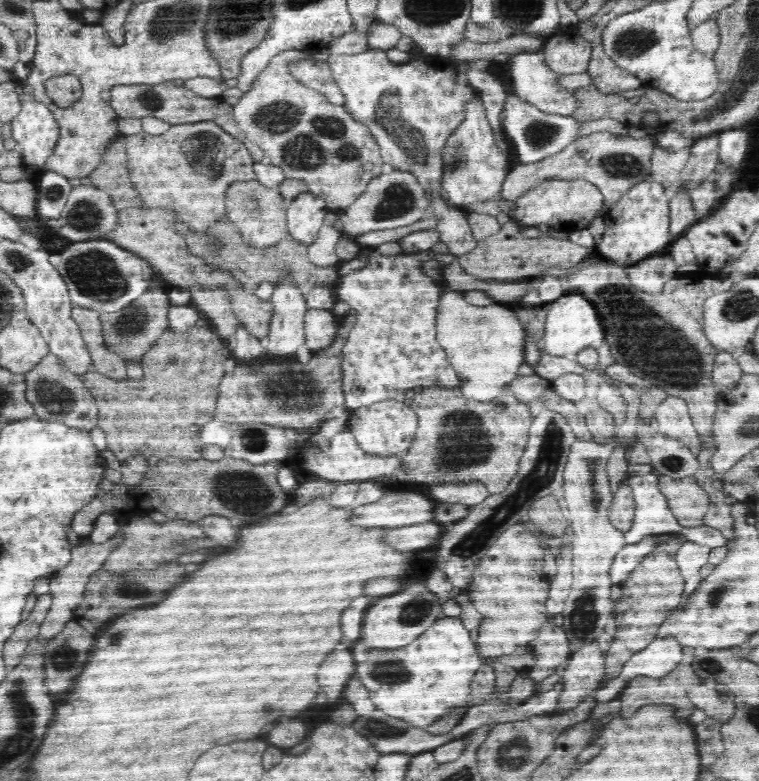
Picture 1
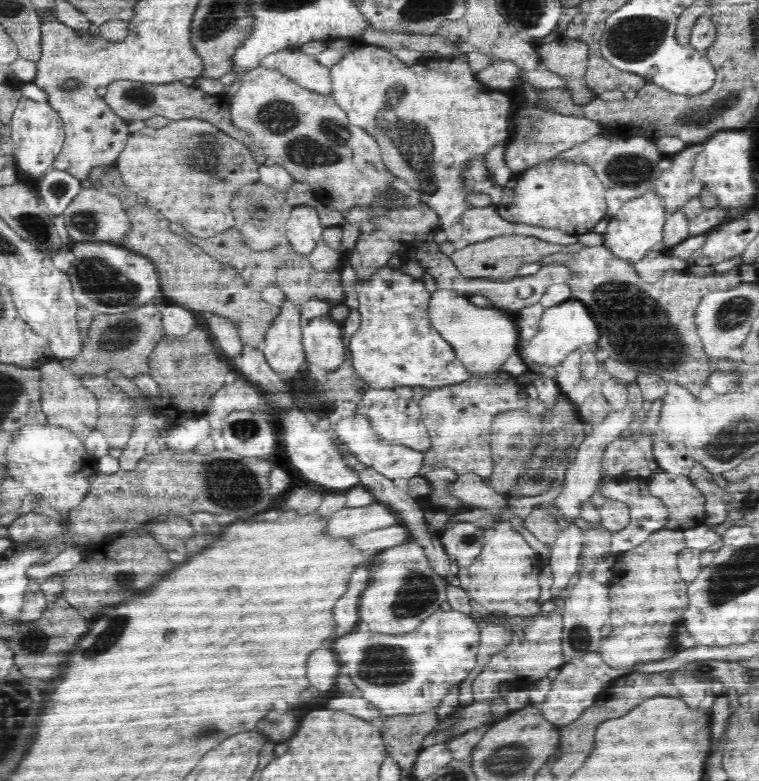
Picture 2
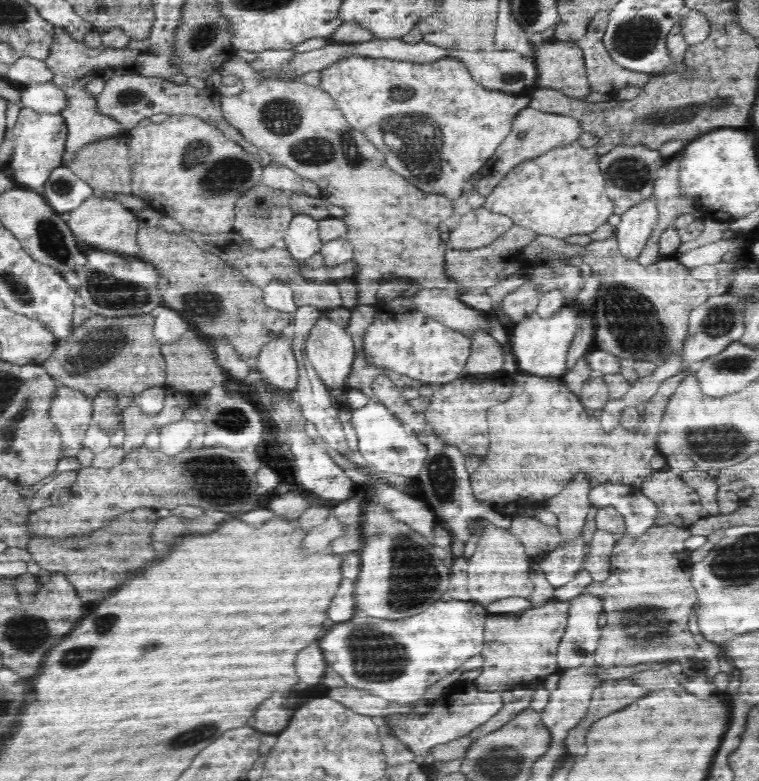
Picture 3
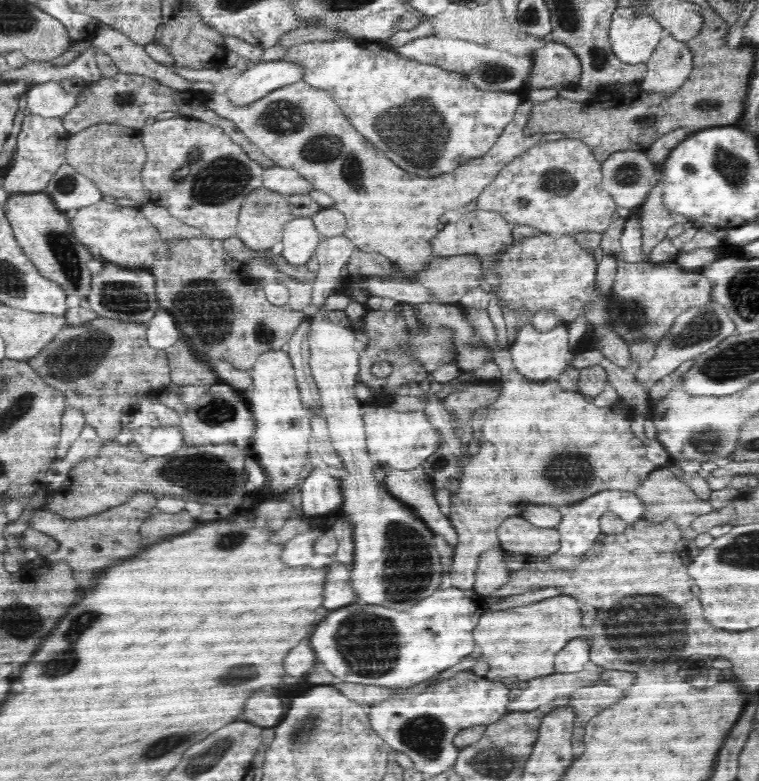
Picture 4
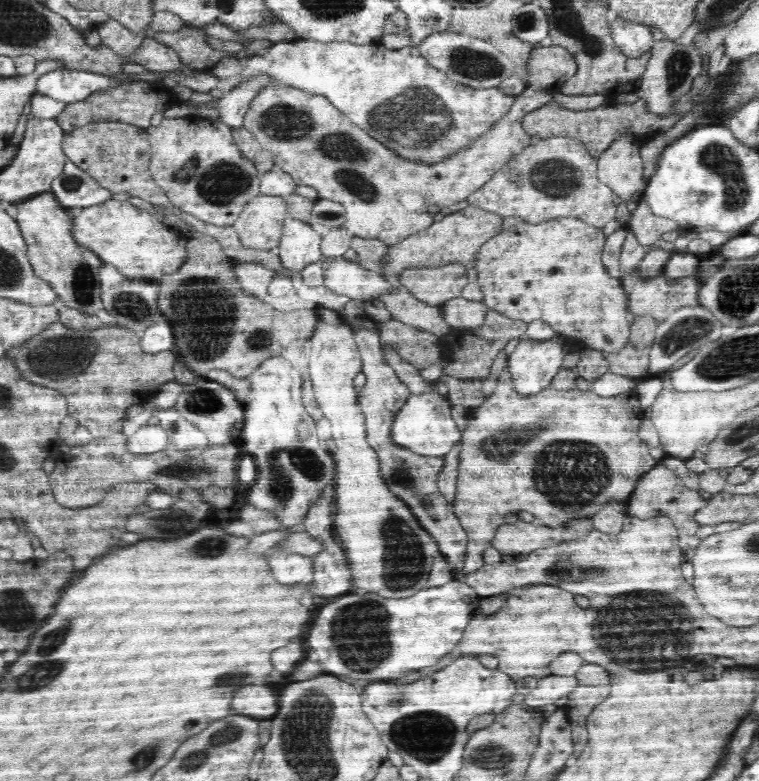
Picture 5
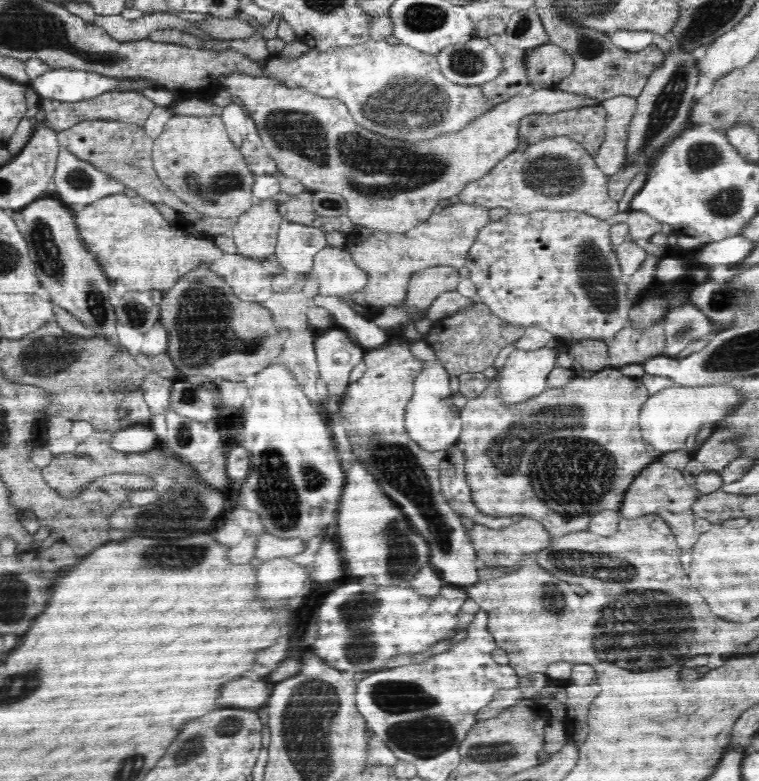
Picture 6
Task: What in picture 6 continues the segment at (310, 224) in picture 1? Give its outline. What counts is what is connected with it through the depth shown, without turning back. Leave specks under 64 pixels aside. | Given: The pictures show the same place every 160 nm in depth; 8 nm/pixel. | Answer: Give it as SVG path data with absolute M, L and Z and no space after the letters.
M283 220L279 228L274 259L281 270L296 274L310 273L314 258L327 247L326 232L302 224Z

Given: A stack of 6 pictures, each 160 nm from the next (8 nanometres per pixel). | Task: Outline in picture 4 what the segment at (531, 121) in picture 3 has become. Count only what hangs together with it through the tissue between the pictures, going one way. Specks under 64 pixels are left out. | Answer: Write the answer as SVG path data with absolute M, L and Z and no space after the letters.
M304 81L281 86L244 106L232 104L225 93L213 92L208 95L206 106L222 118L234 122L237 129L244 133L250 142L258 145L260 150L272 159L274 165L292 168L300 176L306 178L315 187L315 190L328 194L336 202L335 208L344 214L347 221L344 234L354 243L355 248L364 253L376 252L384 256L392 265L395 265L399 272L399 275L386 277L397 277L408 282L415 282L412 280L412 276L426 270L426 266L436 258L430 240L434 240L434 236L438 234L440 217L446 211L459 210L460 207L476 201L486 186L490 185L507 164L540 143L543 135L538 133L530 136L523 133L534 106L534 102L525 98L514 113L512 122L506 126L502 134L498 136L498 140L494 142L494 146L486 154L458 166L456 170L452 170L446 176L424 180L424 178L404 172L394 162L390 162L380 150L376 150L372 144L368 144L368 140L364 136L360 136L354 126L350 126L350 121L334 102L330 93L314 88Z

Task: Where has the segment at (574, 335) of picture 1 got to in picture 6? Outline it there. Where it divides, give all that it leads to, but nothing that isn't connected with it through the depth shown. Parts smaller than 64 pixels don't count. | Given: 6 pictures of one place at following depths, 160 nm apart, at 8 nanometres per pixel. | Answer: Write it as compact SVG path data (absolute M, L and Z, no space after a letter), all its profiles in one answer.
M553 345L538 350L513 350L497 374L498 397L509 405L521 403L542 394L548 388L547 378L550 371L556 368L557 353L558 349L553 348Z

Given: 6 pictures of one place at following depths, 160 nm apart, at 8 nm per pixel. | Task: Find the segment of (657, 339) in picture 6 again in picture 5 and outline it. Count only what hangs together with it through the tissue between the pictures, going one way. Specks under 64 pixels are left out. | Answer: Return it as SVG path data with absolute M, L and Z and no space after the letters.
M629 342L616 354L604 354L609 362L612 374L619 374L626 378L644 379L648 376L650 346L634 348Z

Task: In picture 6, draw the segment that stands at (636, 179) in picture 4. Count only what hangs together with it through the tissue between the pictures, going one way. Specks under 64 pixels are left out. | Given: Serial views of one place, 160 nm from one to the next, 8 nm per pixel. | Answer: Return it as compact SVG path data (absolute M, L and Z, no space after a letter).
M617 96L605 100L603 105L607 112L606 136L593 159L597 167L608 177L622 172L624 168L628 126L636 112L636 99Z

